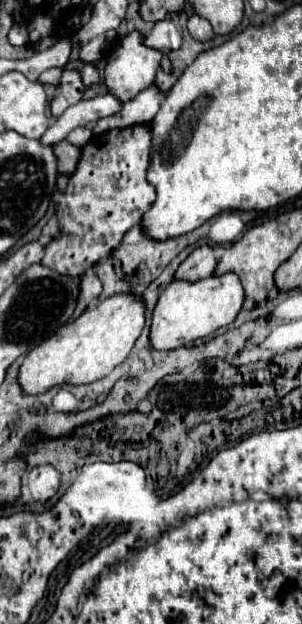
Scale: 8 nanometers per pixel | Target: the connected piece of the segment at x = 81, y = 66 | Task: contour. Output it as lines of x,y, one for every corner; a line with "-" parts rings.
75,60
75,62
69,62
65,68
77,68
81,72
81,78
83,78
85,86
91,86
91,84
99,82
99,70
93,64
85,64
81,60

